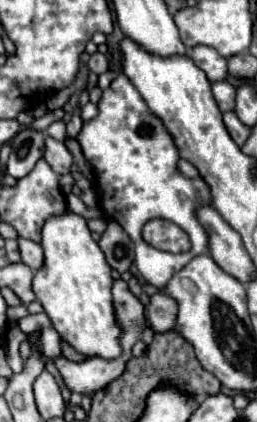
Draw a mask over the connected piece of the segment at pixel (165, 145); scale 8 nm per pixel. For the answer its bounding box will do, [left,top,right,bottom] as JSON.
[77,74,211,288]

